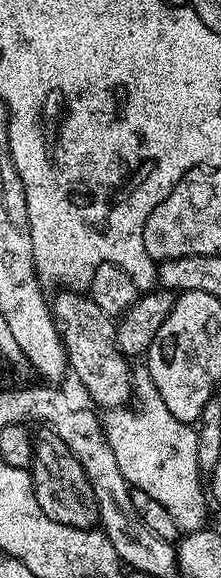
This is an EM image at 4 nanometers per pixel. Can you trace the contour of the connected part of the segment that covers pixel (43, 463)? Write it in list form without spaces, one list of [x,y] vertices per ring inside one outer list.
[[[44,431],[41,437],[35,438],[30,472],[38,507],[42,507],[42,511],[50,515],[54,523],[62,523],[75,529],[91,529],[99,522],[98,501],[91,490],[86,471],[56,433]]]

